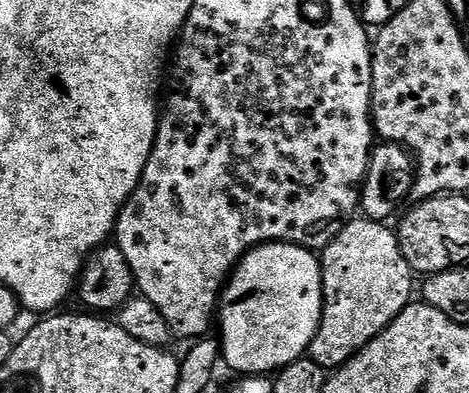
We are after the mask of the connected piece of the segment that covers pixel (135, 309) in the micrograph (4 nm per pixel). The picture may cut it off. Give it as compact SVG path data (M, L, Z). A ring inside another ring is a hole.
M102 245L85 260L85 267L79 280L79 295L80 291L81 299L89 306L86 308L90 312L109 313L105 311L117 311L122 306L121 312L115 316L115 322L123 329L123 333L131 333L131 337L147 345L163 348L170 346L169 339L174 338L174 333L167 325L167 321L163 321L163 313L159 313L159 309L155 309L155 305L151 305L151 301L144 297L129 299L135 295L131 265L127 265L127 257L123 257L123 253L116 245ZM125 299L129 300L125 303Z

